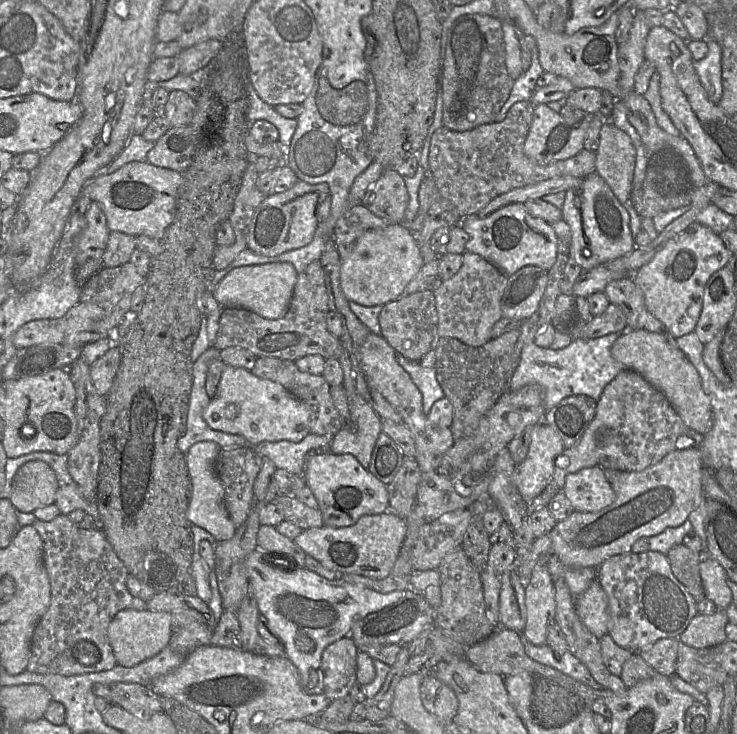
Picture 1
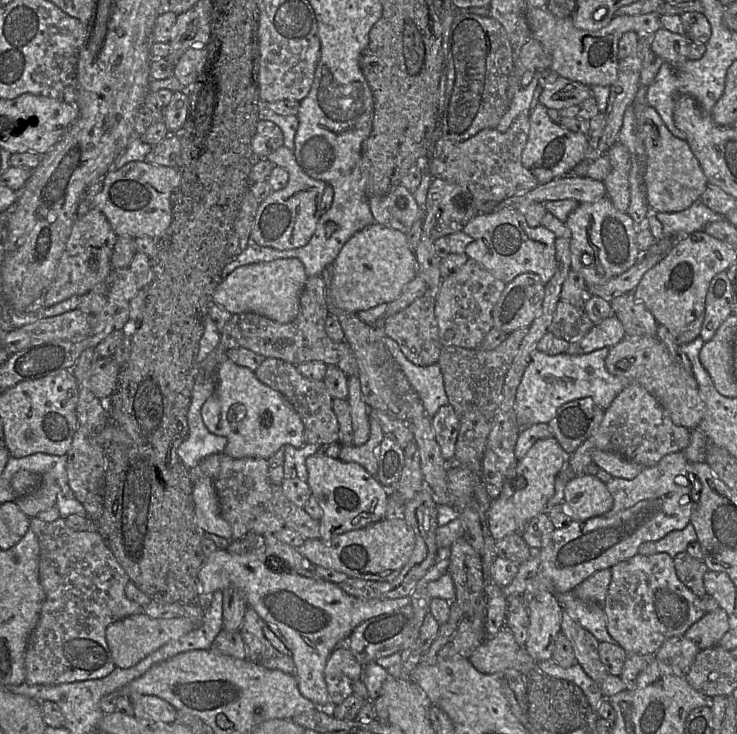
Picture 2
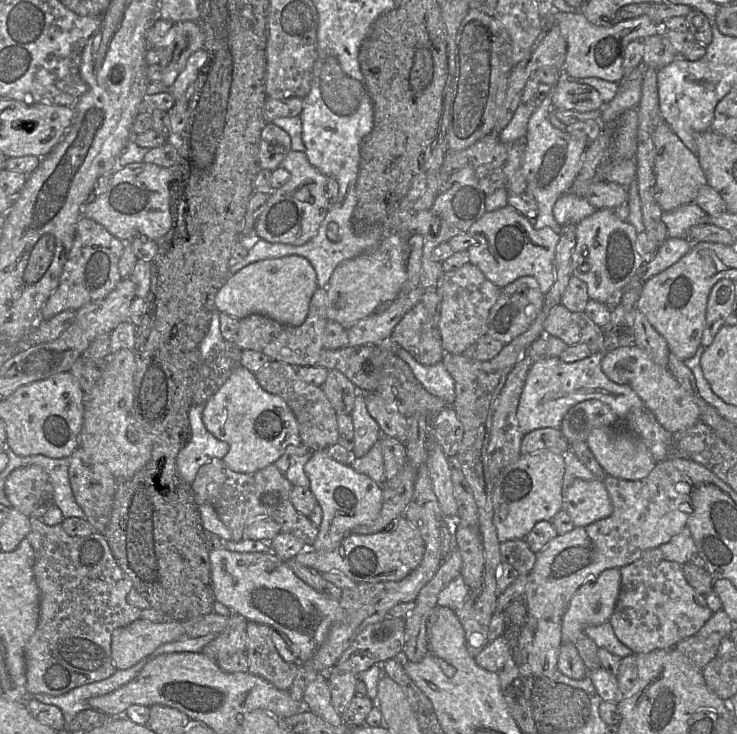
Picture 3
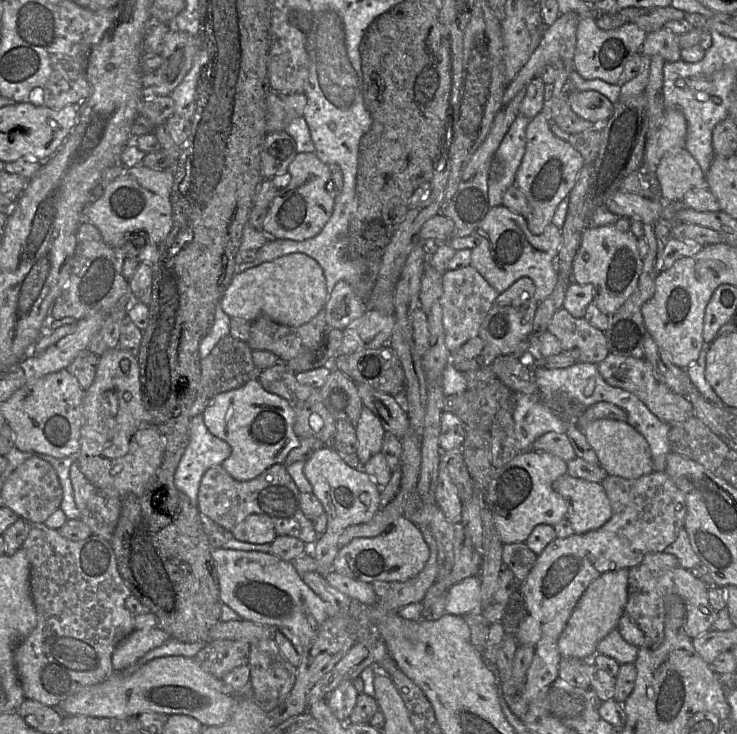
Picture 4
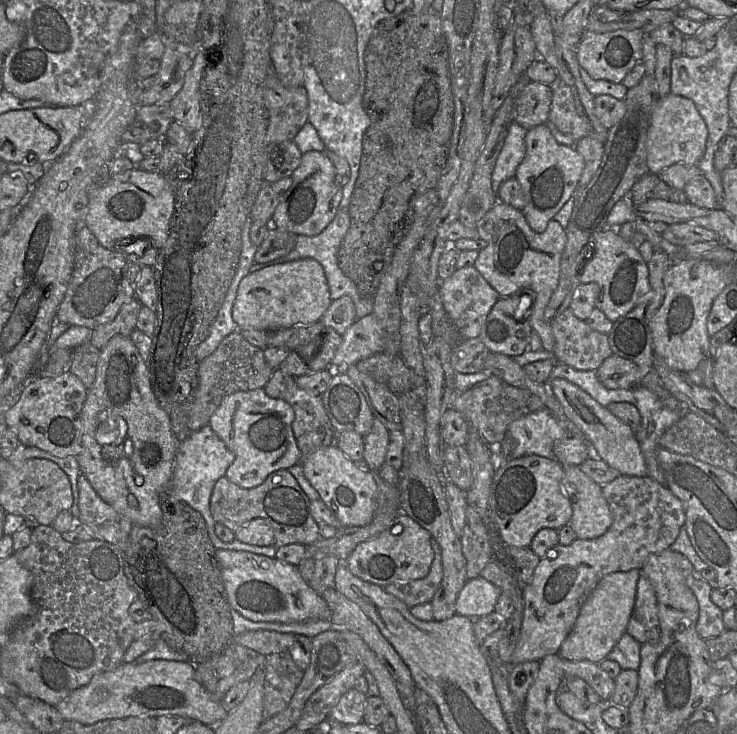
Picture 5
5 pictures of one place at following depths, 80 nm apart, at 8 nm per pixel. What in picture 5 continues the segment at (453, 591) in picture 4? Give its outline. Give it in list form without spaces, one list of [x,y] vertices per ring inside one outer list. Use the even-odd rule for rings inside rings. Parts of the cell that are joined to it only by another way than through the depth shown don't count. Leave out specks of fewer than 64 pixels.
[[[482,576],[470,579],[459,593],[456,614],[477,619],[493,613],[502,591]]]

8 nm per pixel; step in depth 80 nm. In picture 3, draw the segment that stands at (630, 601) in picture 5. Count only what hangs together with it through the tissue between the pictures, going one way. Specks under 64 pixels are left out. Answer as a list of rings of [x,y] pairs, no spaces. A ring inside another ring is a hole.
[[[620,568],[607,569],[582,584],[571,598],[562,618],[562,643],[574,644],[587,627],[608,623],[617,603],[620,586]]]

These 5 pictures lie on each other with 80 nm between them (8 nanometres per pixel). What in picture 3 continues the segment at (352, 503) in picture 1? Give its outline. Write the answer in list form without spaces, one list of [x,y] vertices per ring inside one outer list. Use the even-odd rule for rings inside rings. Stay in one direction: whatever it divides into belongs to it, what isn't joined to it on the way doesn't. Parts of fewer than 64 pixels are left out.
[[[326,450],[314,451],[304,470],[310,480],[310,489],[323,512],[317,538],[310,548],[319,552],[333,551],[355,527],[370,523],[379,516],[383,486],[366,474],[338,462]]]

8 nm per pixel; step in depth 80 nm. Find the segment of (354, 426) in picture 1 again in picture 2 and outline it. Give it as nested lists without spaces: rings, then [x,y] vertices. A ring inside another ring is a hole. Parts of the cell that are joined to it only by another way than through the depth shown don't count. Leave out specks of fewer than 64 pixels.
[[[369,413],[370,434],[366,443],[361,446],[353,444],[341,445],[339,459],[361,465],[372,476],[378,471],[377,450],[384,438],[379,422]]]

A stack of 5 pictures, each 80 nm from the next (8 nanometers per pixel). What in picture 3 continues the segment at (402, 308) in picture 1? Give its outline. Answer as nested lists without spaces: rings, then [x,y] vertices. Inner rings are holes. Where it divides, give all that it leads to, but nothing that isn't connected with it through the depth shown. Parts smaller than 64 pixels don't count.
[[[421,301],[403,316],[390,338],[422,365],[435,365],[446,353],[438,326]]]

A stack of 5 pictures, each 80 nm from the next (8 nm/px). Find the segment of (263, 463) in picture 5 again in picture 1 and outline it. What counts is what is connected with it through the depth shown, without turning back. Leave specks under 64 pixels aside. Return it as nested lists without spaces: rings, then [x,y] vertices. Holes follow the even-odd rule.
[[[229,365],[222,372],[217,391],[204,409],[203,418],[210,428],[240,435],[250,446],[281,440],[297,443],[310,433],[310,411],[303,402],[281,384]]]

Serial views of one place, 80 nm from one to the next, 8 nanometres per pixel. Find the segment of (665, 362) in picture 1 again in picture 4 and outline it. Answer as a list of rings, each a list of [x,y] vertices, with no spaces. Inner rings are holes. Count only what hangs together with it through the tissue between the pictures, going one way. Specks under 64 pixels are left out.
[[[610,352],[598,364],[598,370],[608,384],[634,393],[654,415],[665,423],[674,426],[694,415],[691,402],[685,396],[671,391],[657,377],[652,365],[645,358],[639,359]]]

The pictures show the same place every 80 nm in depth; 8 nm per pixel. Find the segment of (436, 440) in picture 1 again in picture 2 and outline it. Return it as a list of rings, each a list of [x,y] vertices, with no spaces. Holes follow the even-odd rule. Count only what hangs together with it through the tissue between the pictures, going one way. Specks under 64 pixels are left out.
[[[449,403],[431,418],[435,438],[441,448],[442,456],[447,461],[455,458],[456,442],[459,434],[459,420],[453,406]]]

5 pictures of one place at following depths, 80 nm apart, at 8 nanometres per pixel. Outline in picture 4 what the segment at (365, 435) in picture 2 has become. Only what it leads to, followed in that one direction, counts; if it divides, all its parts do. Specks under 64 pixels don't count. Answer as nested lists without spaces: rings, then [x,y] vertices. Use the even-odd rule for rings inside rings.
[[[363,406],[355,431],[357,436],[356,455],[364,464],[373,455],[381,452],[385,430],[379,419],[366,406]]]

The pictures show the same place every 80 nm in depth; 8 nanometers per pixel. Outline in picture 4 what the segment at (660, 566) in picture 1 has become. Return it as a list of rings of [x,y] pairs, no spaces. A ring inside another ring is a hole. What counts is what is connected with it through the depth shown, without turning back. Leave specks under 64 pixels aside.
[[[642,563],[634,566],[629,569],[627,603],[616,629],[629,644],[637,648],[656,650],[664,640],[668,597],[678,596],[686,607],[685,632],[693,639],[710,631],[718,617],[718,612],[709,603],[709,588],[691,570],[680,566],[673,569],[651,569]]]

